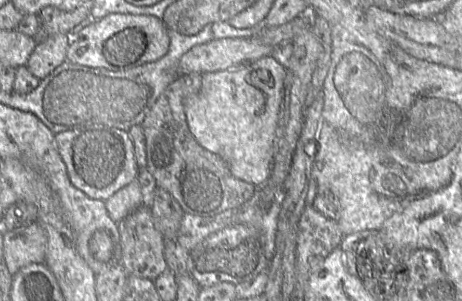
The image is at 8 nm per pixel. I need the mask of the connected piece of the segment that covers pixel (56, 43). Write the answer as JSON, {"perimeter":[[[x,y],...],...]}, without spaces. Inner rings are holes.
{"perimeter":[[[55,34],[36,43],[30,55],[27,68],[39,80],[46,78],[66,61],[69,47],[66,34]]]}

